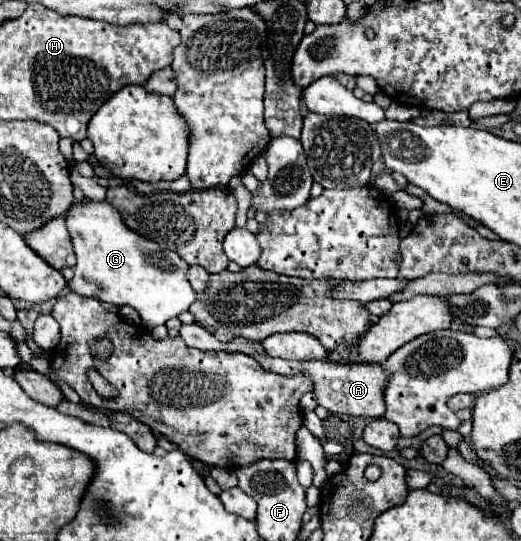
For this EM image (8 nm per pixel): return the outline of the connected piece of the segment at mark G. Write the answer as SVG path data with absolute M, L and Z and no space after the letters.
M106 201L72 205L66 213L66 225L76 253L74 279L68 283L70 291L118 307L130 305L138 311L148 329L164 325L198 301L198 293L188 281L190 265L178 253L160 249L154 241L128 231L120 221L120 213Z

